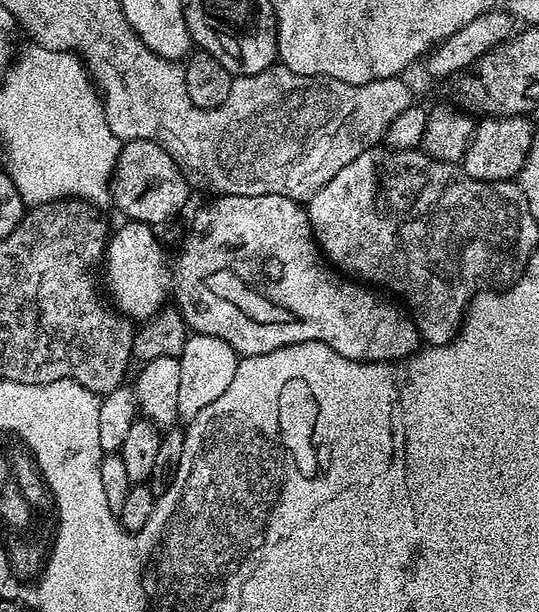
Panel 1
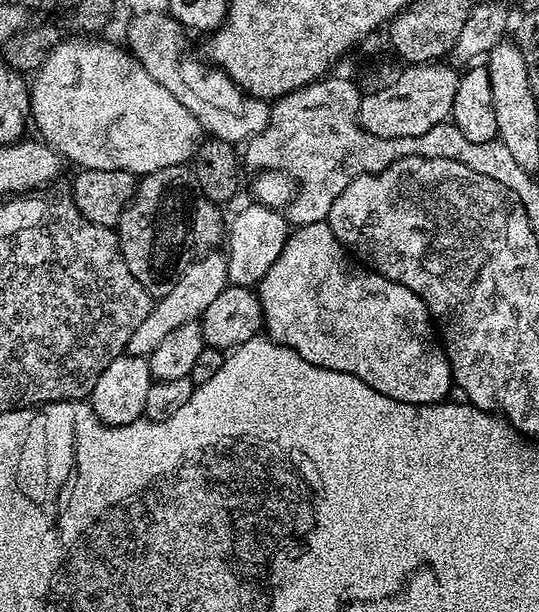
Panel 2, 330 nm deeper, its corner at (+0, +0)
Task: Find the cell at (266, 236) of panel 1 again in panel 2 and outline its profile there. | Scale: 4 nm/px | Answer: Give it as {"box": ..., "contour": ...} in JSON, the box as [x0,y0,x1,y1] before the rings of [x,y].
{"box":[258,220,454,404],"contour":[[[319,220],[313,224],[302,224],[295,230],[289,231],[288,240],[285,242],[285,248],[282,250],[281,256],[270,266],[269,272],[258,284],[260,307],[264,309],[267,339],[274,340],[277,344],[286,345],[287,348],[294,350],[299,356],[306,358],[306,362],[310,362],[314,366],[350,374],[354,378],[366,382],[366,386],[378,390],[378,394],[386,394],[386,398],[394,398],[398,402],[406,402],[407,404],[438,404],[447,401],[449,399],[448,391],[453,391],[454,388],[452,367],[443,347],[439,343],[432,344],[432,336],[434,340],[434,321],[429,316],[428,308],[422,302],[422,298],[418,298],[418,294],[414,294],[414,290],[399,285],[398,282],[393,280],[387,280],[382,274],[373,272],[367,267],[359,266],[360,268],[355,268],[352,263],[354,263],[353,257],[349,255],[344,245],[332,233],[330,226],[325,221]]]}

